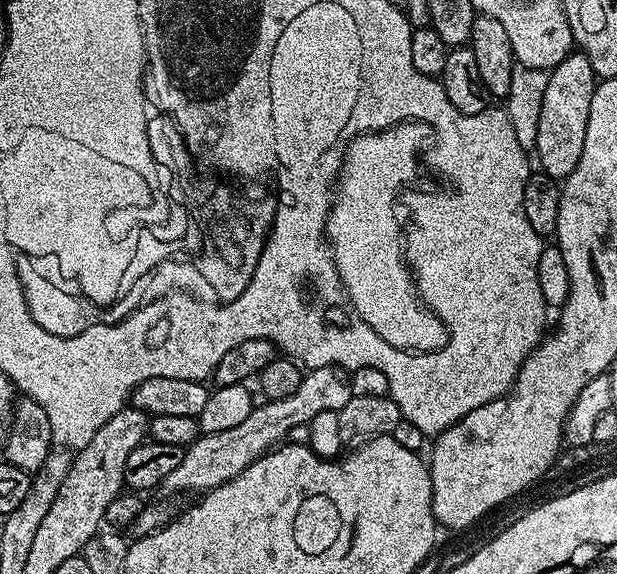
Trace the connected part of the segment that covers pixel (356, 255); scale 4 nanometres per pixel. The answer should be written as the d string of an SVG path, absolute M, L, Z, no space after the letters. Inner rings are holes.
M431 124L412 125L400 129L374 134L360 139L347 156L347 172L343 172L343 185L339 187L339 197L333 202L333 210L326 215L327 242L335 260L335 273L339 275L342 291L347 291L346 299L350 307L373 331L385 338L389 346L402 352L439 352L451 337L451 331L441 322L436 312L431 311L419 297L415 288L415 278L407 266L405 236L399 233L399 220L395 217L395 202L399 192L419 172L419 154L425 144L433 138Z

